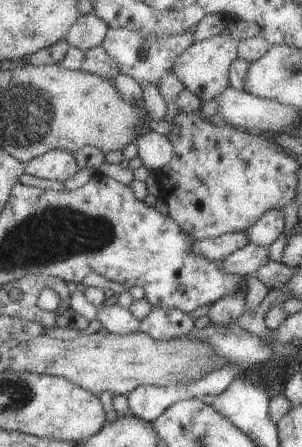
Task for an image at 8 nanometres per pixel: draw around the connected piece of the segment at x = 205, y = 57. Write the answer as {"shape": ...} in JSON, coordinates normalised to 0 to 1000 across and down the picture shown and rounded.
{"shape":[[[719,76],[672,92],[636,96],[599,123],[586,125],[570,154],[586,177],[639,213],[662,217],[672,228],[699,226],[712,221],[712,213],[738,208],[762,192],[758,152],[785,130],[785,92],[765,87],[762,78]]]}

